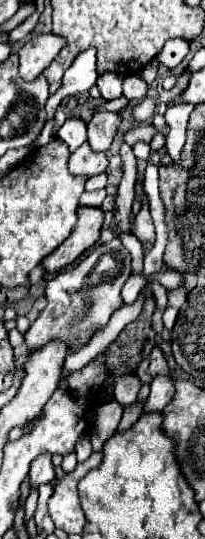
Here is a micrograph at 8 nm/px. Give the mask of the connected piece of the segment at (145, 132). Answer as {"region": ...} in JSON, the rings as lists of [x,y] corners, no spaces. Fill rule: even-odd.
{"region":[[[141,125],[135,128],[129,129],[124,134],[124,142],[133,147],[139,141],[145,141],[145,143],[151,143],[151,139],[159,133],[157,127],[153,125]]]}

